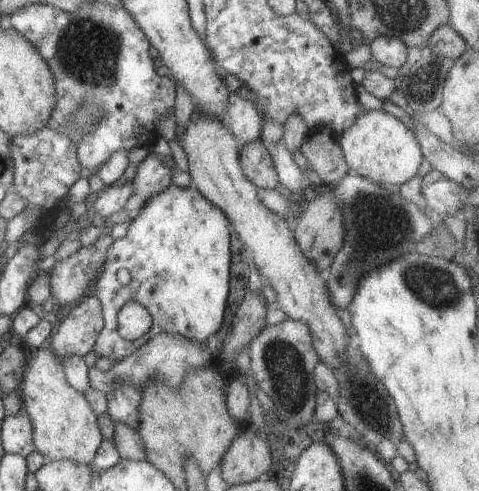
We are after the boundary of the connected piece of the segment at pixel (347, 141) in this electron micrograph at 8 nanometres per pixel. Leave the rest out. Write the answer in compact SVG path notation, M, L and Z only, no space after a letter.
M368 110L354 120L354 124L344 130L339 137L346 162L351 173L371 179L386 186L403 186L426 167L420 143L410 127L390 114L388 110Z

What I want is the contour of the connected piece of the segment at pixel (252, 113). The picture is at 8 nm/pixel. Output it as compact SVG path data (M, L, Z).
M230 92L227 114L225 122L239 144L261 139L262 117L252 101Z

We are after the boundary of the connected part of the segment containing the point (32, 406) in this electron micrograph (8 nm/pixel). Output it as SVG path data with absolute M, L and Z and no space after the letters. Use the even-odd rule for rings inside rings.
M27 347L25 355L26 366L19 395L22 410L28 414L32 424L35 450L46 460L91 464L104 439L98 426L98 415L90 408L83 393L68 384L63 363L52 350Z

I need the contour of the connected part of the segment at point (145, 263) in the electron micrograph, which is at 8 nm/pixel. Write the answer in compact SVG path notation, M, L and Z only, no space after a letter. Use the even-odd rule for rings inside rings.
M171 183L158 194L145 200L144 206L133 221L129 222L129 228L125 237L116 239L114 244L106 252L104 269L95 282L93 294L101 304L105 320L104 328L91 350L98 358L108 360L122 360L136 352L154 336L164 332L180 334L188 340L194 340L198 344L209 343L215 332L222 328L224 312L228 306L228 294L230 294L230 264L232 250L230 244L231 231L227 216L212 204L198 189L193 186L181 188ZM120 268L127 268L131 272L131 281L123 285L116 277ZM125 302L138 302L147 307L152 315L152 326L146 334L142 334L136 340L128 341L118 332L118 312Z

